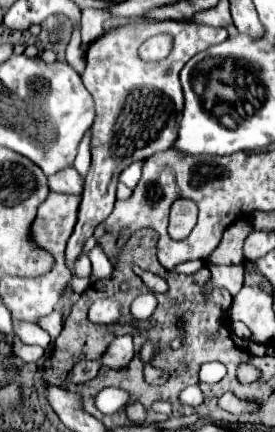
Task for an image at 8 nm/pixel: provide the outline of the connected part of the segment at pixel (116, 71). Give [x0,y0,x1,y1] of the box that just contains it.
[66,21,228,277]

